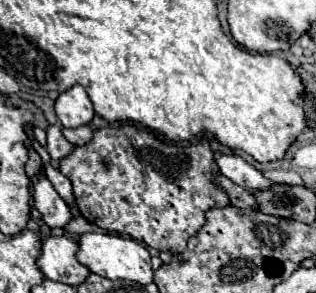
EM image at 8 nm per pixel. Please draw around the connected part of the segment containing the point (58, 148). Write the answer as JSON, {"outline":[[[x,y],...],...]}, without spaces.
{"outline":[[[58,124],[48,126],[46,134],[48,134],[48,148],[46,150],[52,156],[52,160],[62,160],[74,150],[74,144],[70,144],[62,134],[62,126],[58,126]]]}

